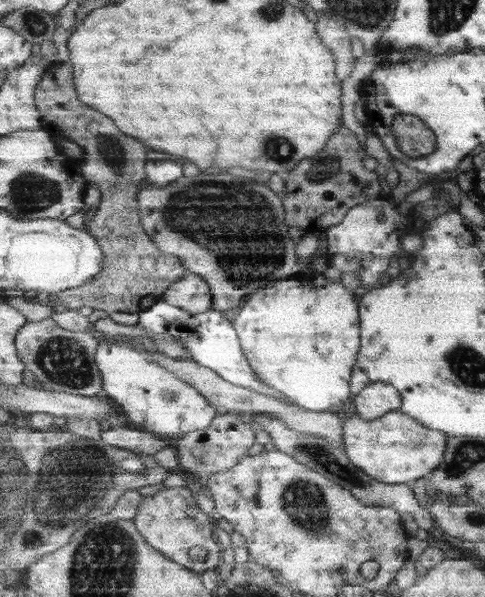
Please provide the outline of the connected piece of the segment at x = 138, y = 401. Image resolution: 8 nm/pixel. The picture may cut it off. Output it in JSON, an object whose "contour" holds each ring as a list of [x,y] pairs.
{"contour":[[[101,342],[96,361],[102,369],[104,383],[104,390],[96,394],[96,398],[111,399],[132,427],[156,434],[190,434],[207,430],[219,415],[198,388],[180,380],[162,364],[150,360],[148,354],[138,350],[134,343]]]}

